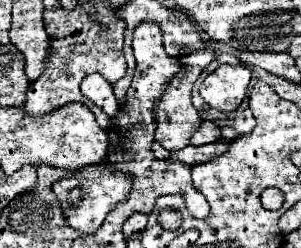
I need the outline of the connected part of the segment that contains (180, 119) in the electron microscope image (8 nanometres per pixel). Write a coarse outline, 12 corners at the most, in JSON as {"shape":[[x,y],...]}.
{"shape":[[183,67],[155,107],[155,141],[187,147],[203,123],[191,103],[201,67]]}

